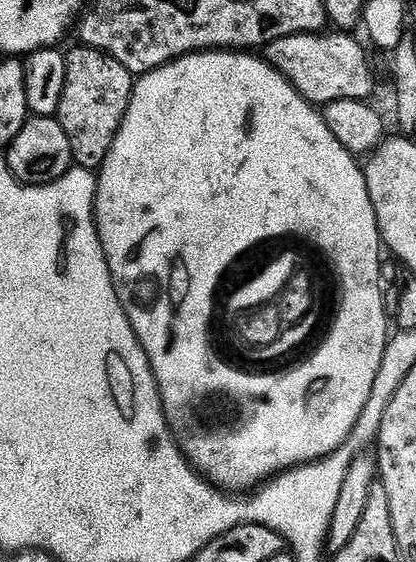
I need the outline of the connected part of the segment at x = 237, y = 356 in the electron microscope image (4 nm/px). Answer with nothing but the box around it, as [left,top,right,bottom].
[94,49,390,483]

